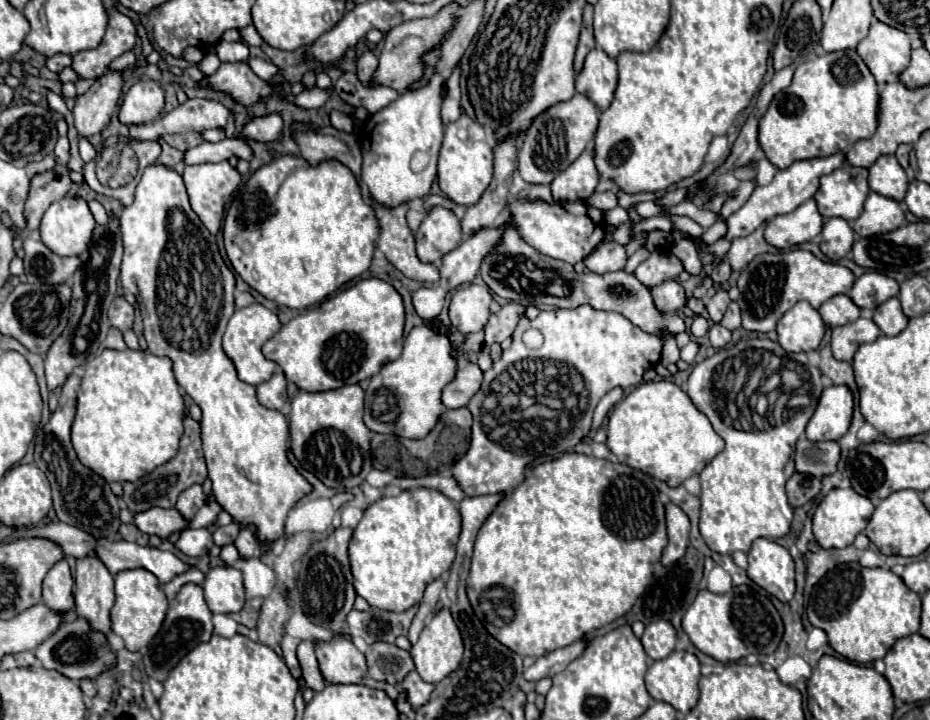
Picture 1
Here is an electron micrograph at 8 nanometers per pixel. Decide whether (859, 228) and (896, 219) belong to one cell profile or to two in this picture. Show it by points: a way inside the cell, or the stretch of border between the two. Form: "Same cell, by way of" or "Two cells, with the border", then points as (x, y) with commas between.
Same cell, by way of (875, 218)

